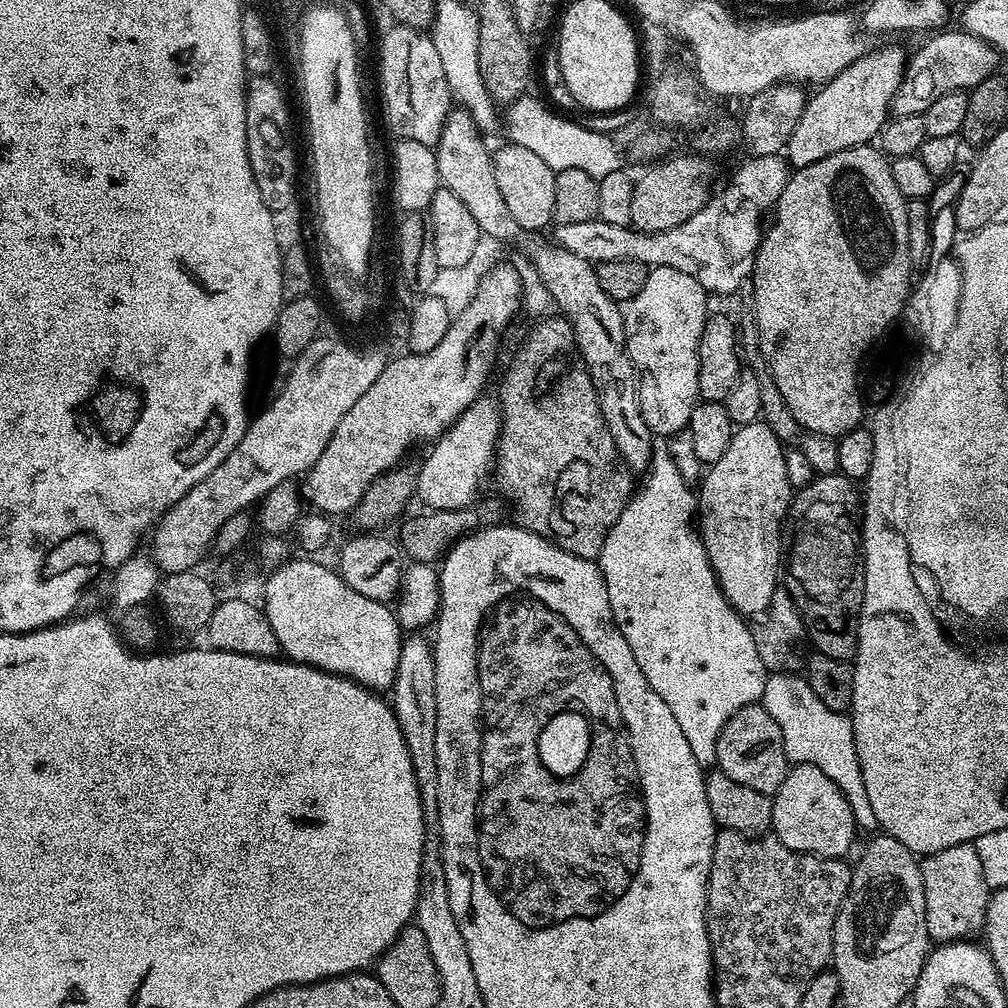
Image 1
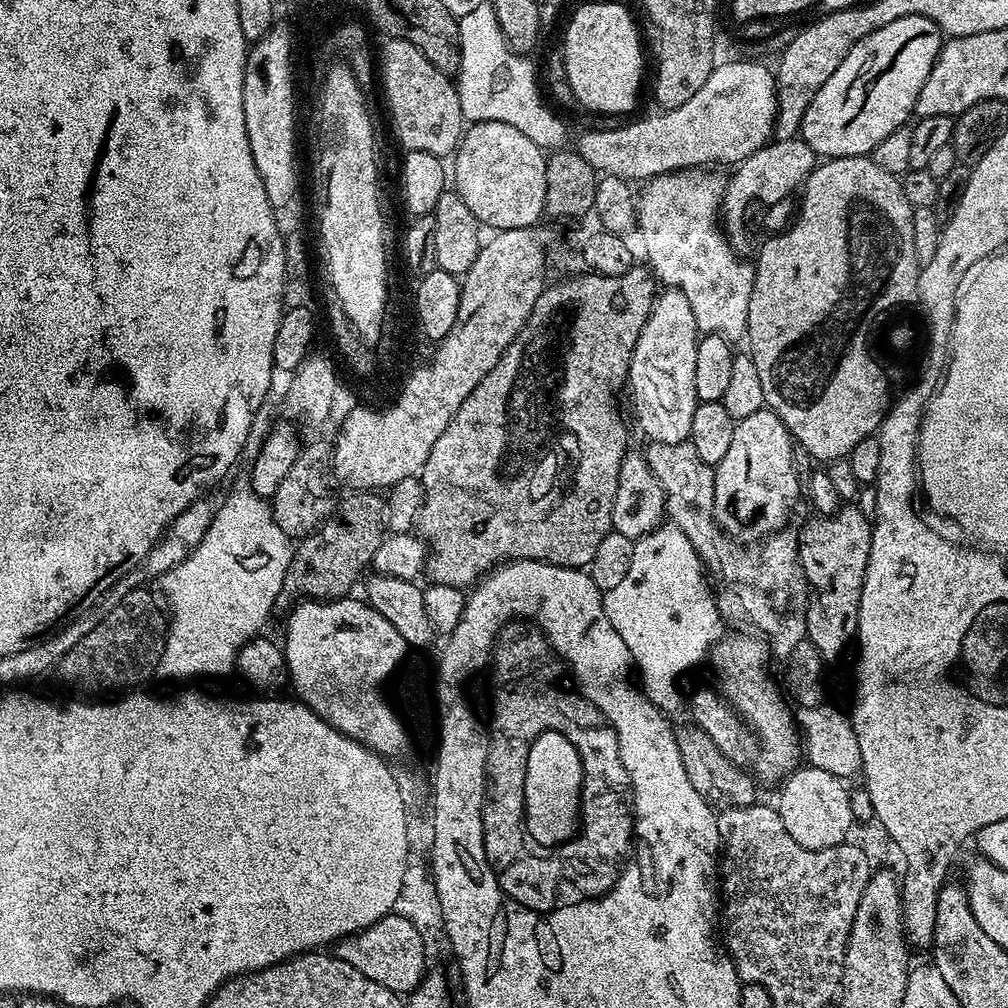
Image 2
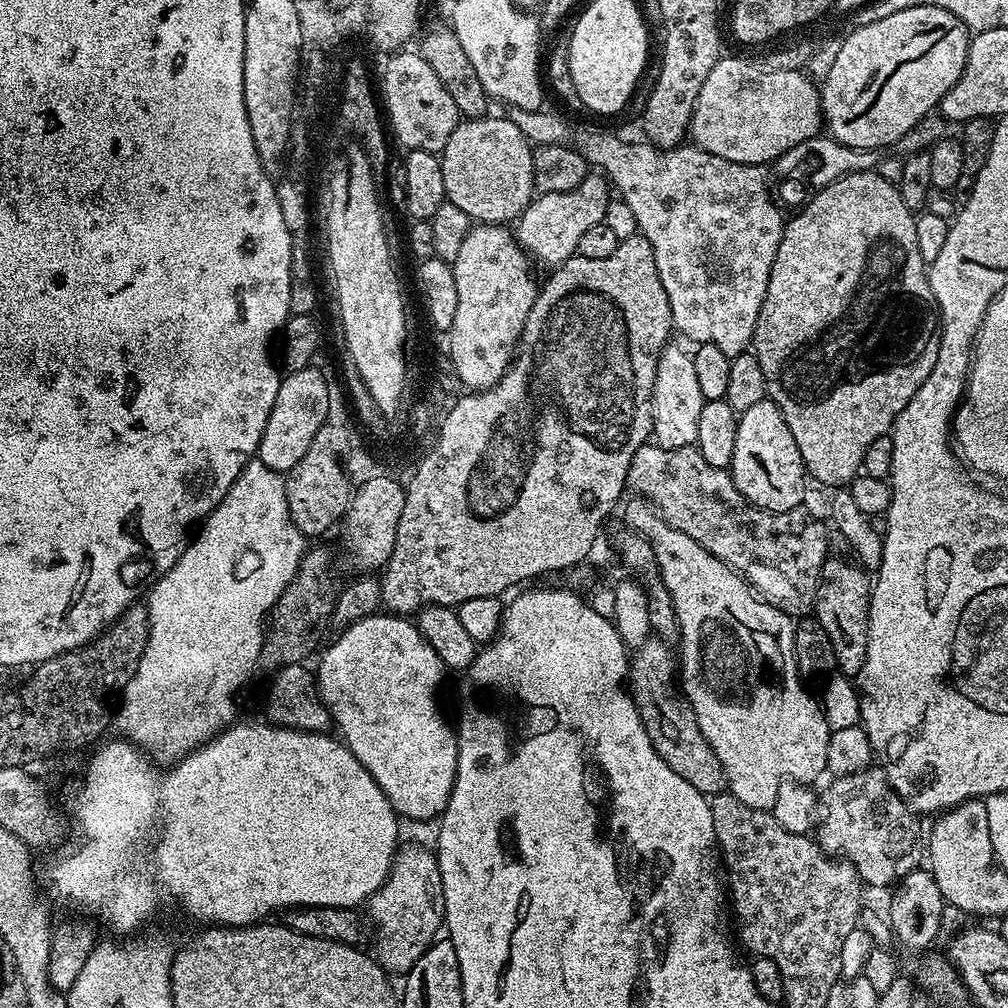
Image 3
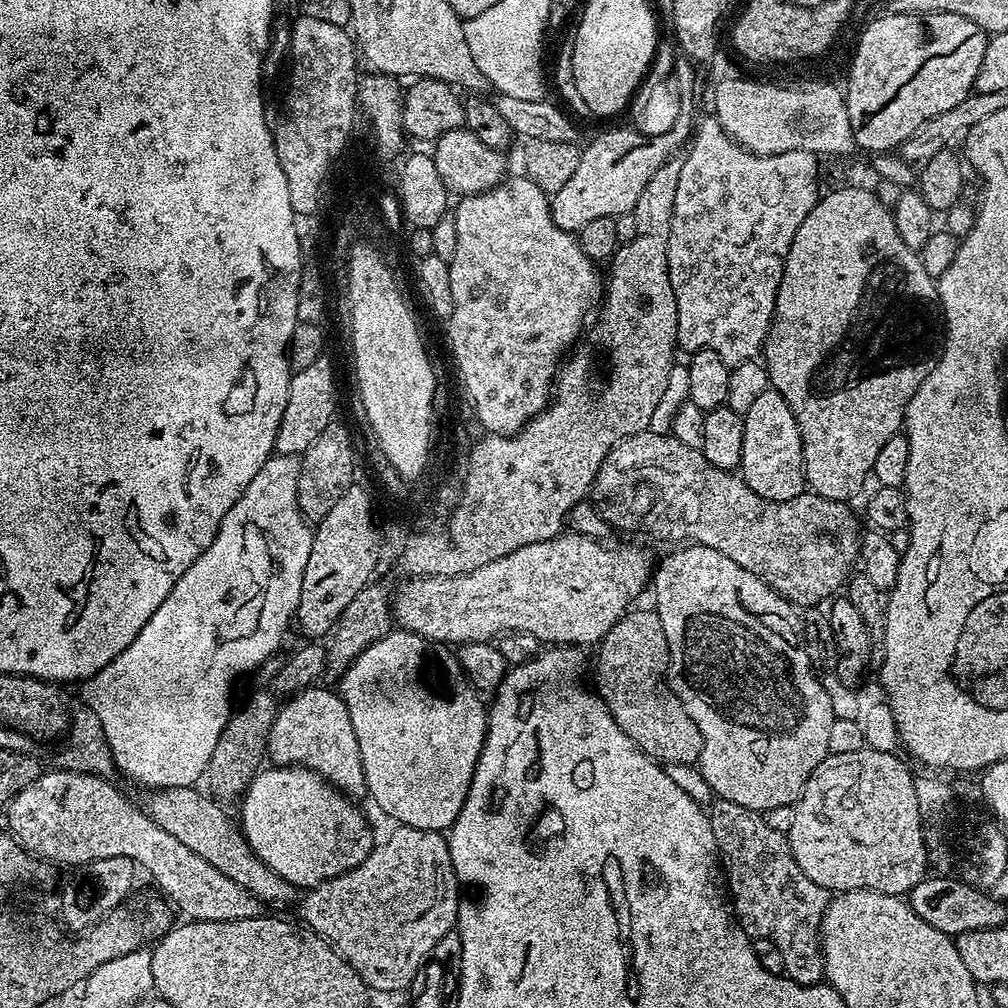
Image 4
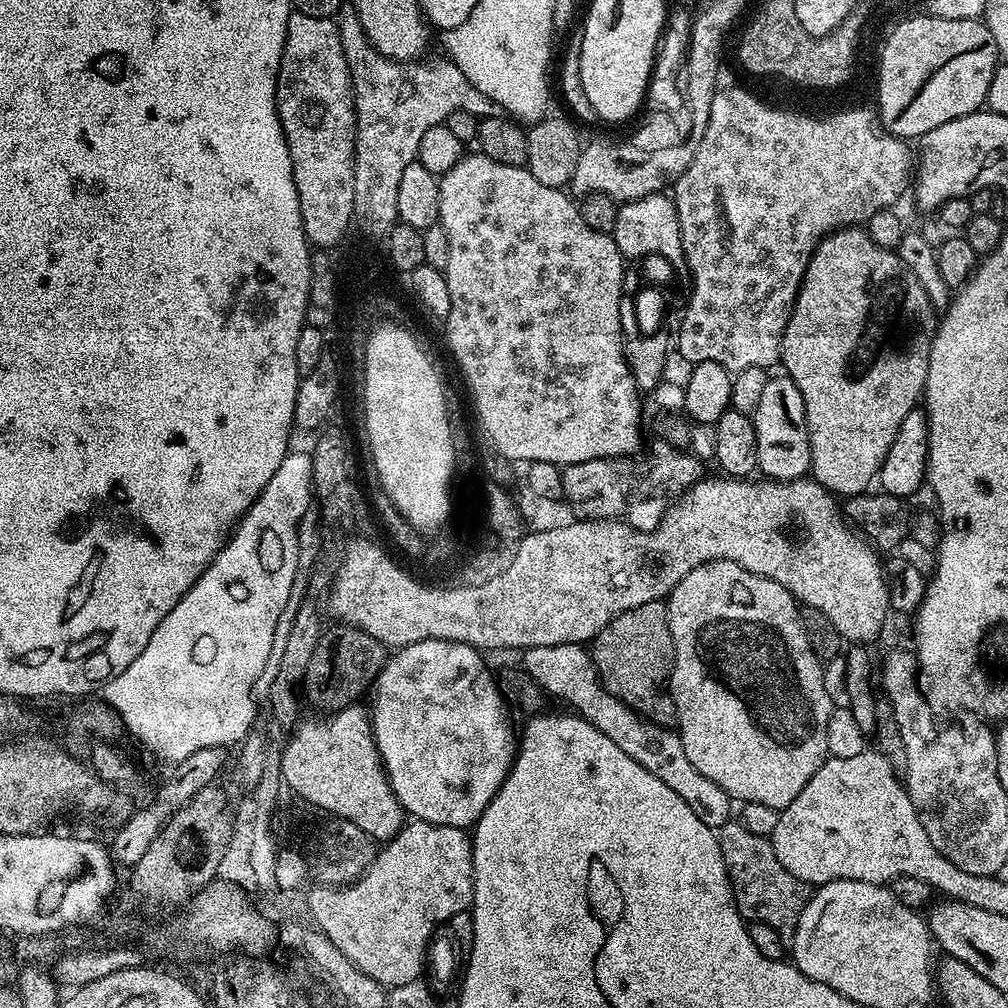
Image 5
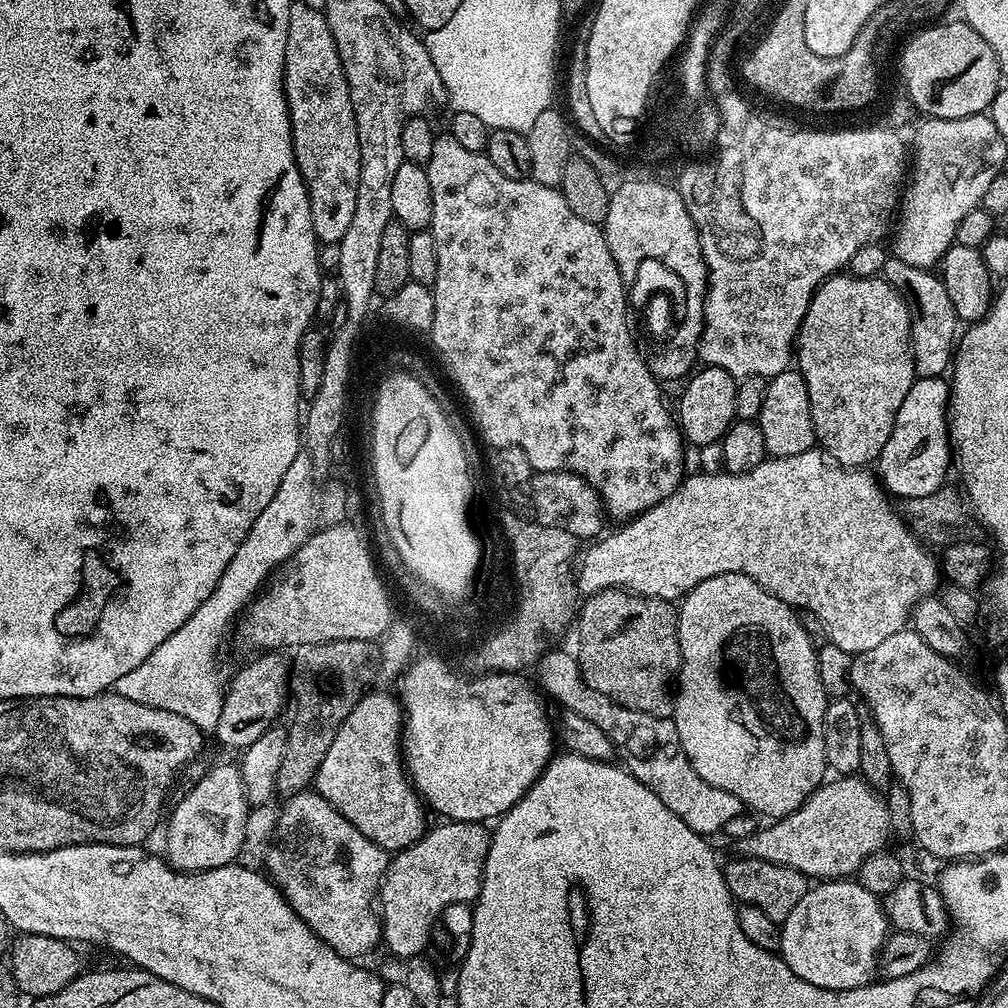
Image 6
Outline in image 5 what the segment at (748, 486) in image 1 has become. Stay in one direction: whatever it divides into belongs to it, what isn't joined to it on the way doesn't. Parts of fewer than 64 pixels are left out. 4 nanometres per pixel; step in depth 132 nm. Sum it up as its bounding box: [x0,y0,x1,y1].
[750,374,812,481]

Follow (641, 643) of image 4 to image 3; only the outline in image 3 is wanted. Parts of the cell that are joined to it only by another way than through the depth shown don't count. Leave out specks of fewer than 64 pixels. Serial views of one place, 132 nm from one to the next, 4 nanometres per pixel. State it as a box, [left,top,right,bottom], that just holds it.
[626,638,726,798]

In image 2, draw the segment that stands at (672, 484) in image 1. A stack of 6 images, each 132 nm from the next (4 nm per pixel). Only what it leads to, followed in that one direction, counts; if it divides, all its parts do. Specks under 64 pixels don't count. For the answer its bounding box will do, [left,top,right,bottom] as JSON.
[603,522,722,714]

